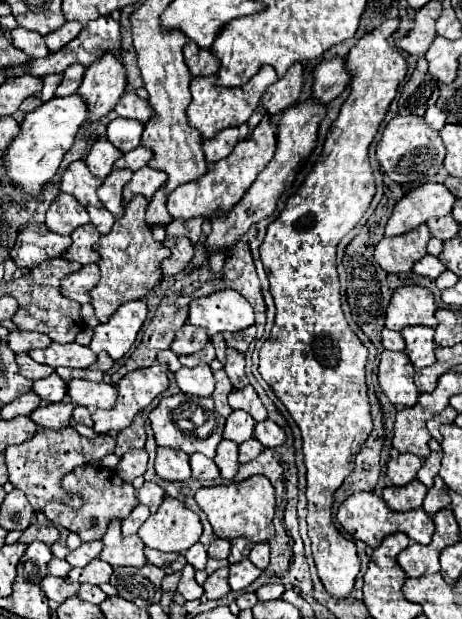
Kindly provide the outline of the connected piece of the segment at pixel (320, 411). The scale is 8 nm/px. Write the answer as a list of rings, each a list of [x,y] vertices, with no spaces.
[[[389,19],[385,25],[373,29],[371,33],[363,35],[357,45],[351,47],[349,55],[345,57],[345,69],[351,73],[351,93],[347,101],[343,103],[339,117],[331,125],[327,133],[327,141],[323,145],[323,161],[315,163],[299,191],[289,197],[285,211],[267,227],[267,235],[261,251],[261,261],[265,265],[269,283],[271,283],[271,295],[275,299],[277,317],[275,325],[271,329],[271,337],[263,343],[259,351],[259,373],[265,383],[271,385],[275,395],[281,399],[281,403],[287,407],[291,417],[301,429],[303,435],[303,455],[305,455],[305,467],[307,467],[307,501],[309,501],[309,539],[313,549],[313,559],[317,573],[327,589],[329,595],[341,599],[347,597],[353,591],[355,577],[359,573],[359,559],[355,543],[341,537],[335,523],[331,523],[331,505],[333,505],[333,493],[337,487],[345,481],[345,477],[353,471],[353,461],[369,433],[373,431],[371,421],[371,405],[369,405],[369,393],[365,383],[365,365],[367,365],[367,349],[359,341],[359,337],[351,331],[349,323],[345,321],[345,315],[341,311],[339,301],[339,279],[335,269],[335,249],[337,243],[345,233],[349,233],[363,213],[367,211],[373,195],[375,195],[375,179],[369,165],[367,149],[379,129],[379,123],[383,121],[389,103],[395,99],[397,85],[407,73],[407,65],[403,55],[389,45],[389,37],[397,31],[399,19]]]

